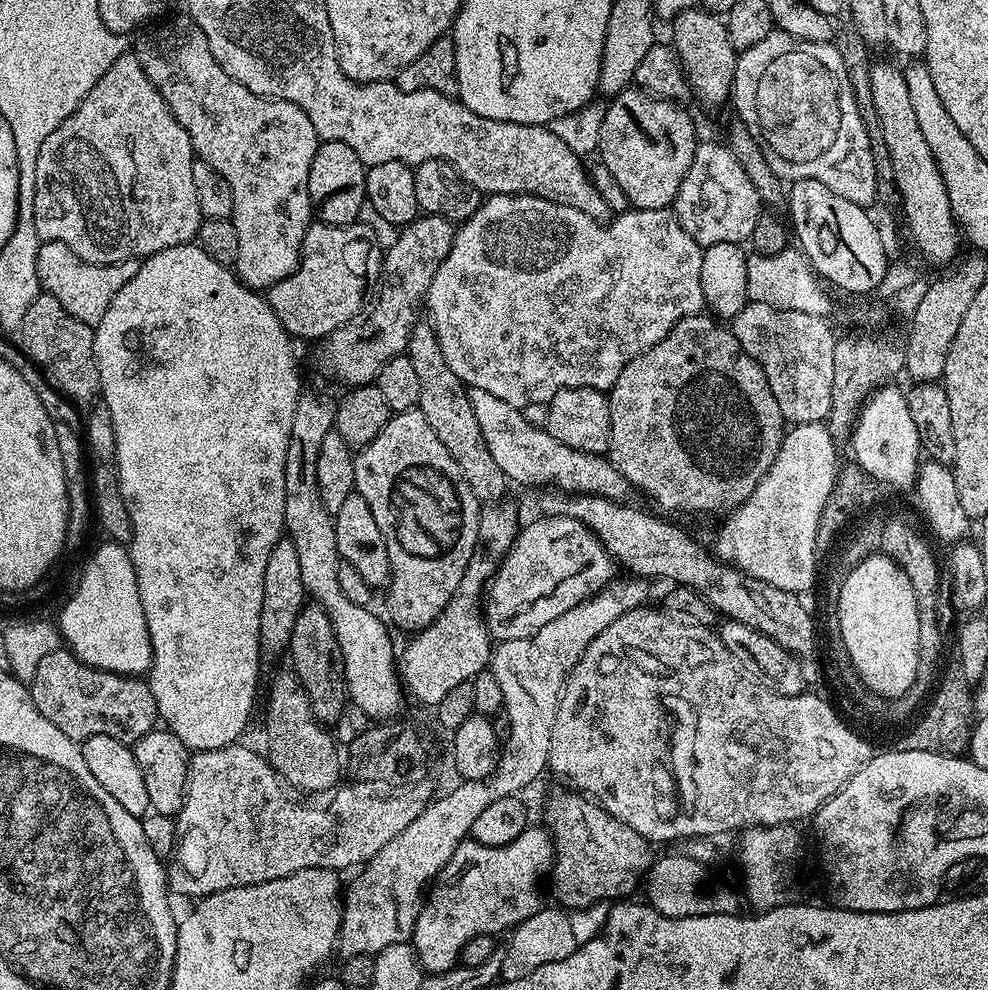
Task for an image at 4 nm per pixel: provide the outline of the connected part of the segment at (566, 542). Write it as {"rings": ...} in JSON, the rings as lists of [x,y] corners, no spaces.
{"rings":[[[540,514],[537,520],[532,520],[523,525],[516,534],[516,541],[512,543],[512,548],[504,555],[500,561],[495,576],[492,577],[486,588],[486,623],[488,632],[492,636],[493,641],[501,640],[517,640],[518,638],[530,638],[534,634],[538,634],[538,630],[542,630],[542,626],[546,626],[546,622],[551,622],[554,618],[558,618],[558,614],[566,614],[566,610],[570,610],[574,606],[578,606],[578,602],[588,600],[596,592],[602,591],[607,584],[612,583],[617,575],[618,565],[612,559],[612,555],[604,549],[604,543],[597,538],[582,522],[578,522],[569,516],[549,516]]]}

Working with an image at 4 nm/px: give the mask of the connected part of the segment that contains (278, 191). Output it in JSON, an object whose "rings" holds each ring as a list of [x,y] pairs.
{"rings":[[[171,16],[153,23],[135,37],[134,55],[142,70],[146,70],[146,78],[154,82],[166,106],[170,106],[174,118],[178,118],[186,134],[190,134],[193,153],[214,166],[214,170],[218,170],[218,174],[222,174],[230,185],[230,194],[234,194],[234,210],[230,219],[234,230],[238,230],[238,258],[234,265],[236,275],[247,288],[270,289],[282,282],[282,278],[294,274],[300,265],[304,235],[314,220],[312,199],[308,193],[310,162],[322,141],[316,135],[314,122],[310,122],[297,104],[259,96],[230,78],[230,74],[218,66],[214,54],[210,54],[206,34],[202,34],[191,16]]]}

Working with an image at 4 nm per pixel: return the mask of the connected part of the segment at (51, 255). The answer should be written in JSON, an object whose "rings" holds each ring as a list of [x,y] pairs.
{"rings":[[[49,240],[41,243],[36,261],[41,289],[58,298],[58,302],[62,302],[62,306],[66,306],[66,310],[78,318],[78,322],[93,326],[102,322],[102,314],[110,310],[114,294],[118,294],[118,290],[122,290],[122,286],[126,286],[126,282],[130,282],[130,278],[134,278],[140,269],[140,260],[124,260],[121,264],[103,266],[86,264],[82,258],[78,258],[78,254],[74,254],[74,250],[70,250],[70,246]]]}

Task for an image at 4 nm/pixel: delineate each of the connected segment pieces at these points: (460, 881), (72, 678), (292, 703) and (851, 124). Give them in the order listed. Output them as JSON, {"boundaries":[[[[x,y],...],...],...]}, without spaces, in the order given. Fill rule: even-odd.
{"boundaries":[[[[529,826],[506,846],[482,846],[471,838],[462,840],[431,885],[426,899],[421,903],[418,922],[414,922],[410,943],[420,960],[420,967],[428,974],[449,972],[451,968],[457,967],[462,946],[466,946],[476,935],[495,937],[498,932],[507,933],[526,918],[538,914],[542,907],[540,883],[543,880],[545,883],[553,863],[552,836],[544,826]]],[[[57,650],[42,658],[30,681],[30,691],[34,706],[42,714],[42,718],[54,722],[54,726],[58,726],[58,730],[62,730],[66,738],[77,742],[82,742],[94,734],[110,734],[110,738],[118,738],[124,744],[132,746],[158,724],[154,694],[147,679],[91,668],[67,650]]],[[[285,670],[281,676],[272,680],[272,689],[268,692],[268,709],[264,712],[264,728],[268,731],[266,759],[285,785],[293,784],[300,792],[327,793],[341,783],[341,749],[333,733],[329,729],[327,732],[324,729],[327,727],[317,720],[306,690],[291,671]]],[[[773,30],[762,38],[762,42],[754,42],[744,52],[739,53],[736,58],[736,69],[732,79],[731,103],[736,103],[735,115],[743,124],[748,127],[750,134],[755,140],[760,141],[760,149],[774,174],[778,174],[780,179],[785,182],[795,182],[798,180],[813,180],[828,184],[834,194],[842,194],[846,202],[854,202],[861,206],[869,206],[876,200],[876,156],[872,153],[872,140],[868,137],[868,128],[864,125],[864,116],[860,113],[860,104],[856,101],[856,92],[852,89],[852,80],[848,77],[848,68],[844,65],[844,56],[835,48],[835,43],[829,42],[806,42],[802,38],[794,38],[790,34]]]]}

